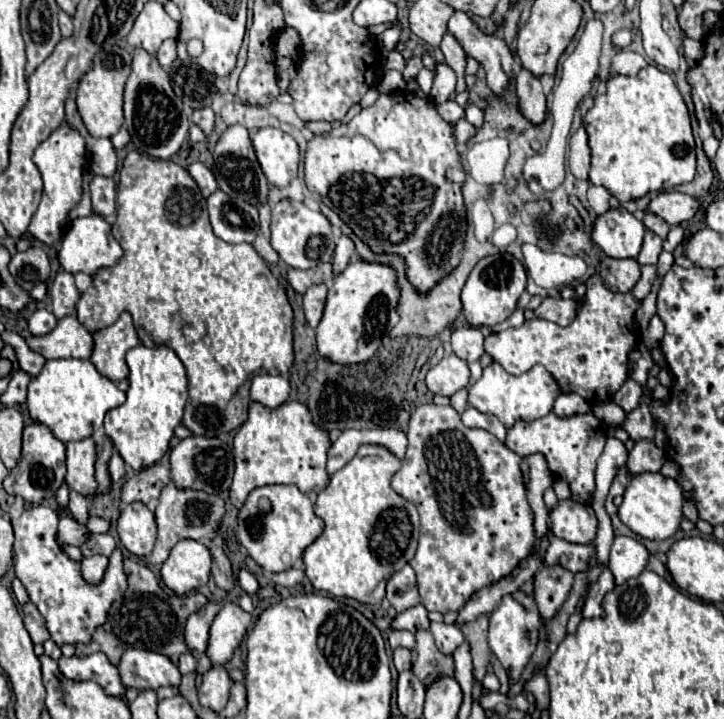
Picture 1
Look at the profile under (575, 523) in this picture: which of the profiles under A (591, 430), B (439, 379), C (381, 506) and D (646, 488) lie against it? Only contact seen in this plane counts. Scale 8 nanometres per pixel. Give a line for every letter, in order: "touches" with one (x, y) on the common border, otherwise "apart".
A: touches (580, 503)
B: apart
C: apart
D: apart

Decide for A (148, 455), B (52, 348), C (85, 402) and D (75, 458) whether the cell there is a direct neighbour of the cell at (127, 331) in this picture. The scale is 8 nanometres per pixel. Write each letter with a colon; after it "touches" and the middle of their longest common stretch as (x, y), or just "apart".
A: touches (126, 361)
B: touches (93, 346)
C: touches (102, 373)
D: apart

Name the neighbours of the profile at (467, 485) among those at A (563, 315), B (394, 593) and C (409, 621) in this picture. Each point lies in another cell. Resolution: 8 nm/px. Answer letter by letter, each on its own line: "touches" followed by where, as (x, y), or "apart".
A: apart
B: touches (416, 582)
C: touches (425, 606)

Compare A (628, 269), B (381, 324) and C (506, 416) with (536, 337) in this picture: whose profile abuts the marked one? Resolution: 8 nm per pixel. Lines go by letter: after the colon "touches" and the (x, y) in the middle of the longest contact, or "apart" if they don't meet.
A: touches (608, 287)
B: apart
C: touches (529, 369)

